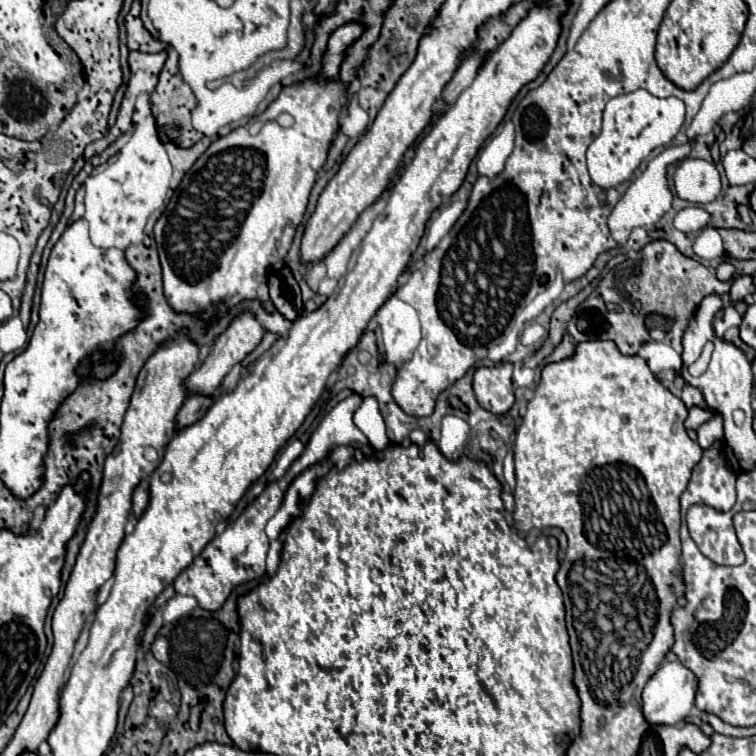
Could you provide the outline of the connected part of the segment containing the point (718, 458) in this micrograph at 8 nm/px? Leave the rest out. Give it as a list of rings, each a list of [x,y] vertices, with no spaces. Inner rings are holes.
[[[722,441],[704,449],[700,463],[692,469],[690,483],[680,497],[682,517],[694,503],[710,505],[718,511],[730,511],[736,501],[736,477],[724,455]]]

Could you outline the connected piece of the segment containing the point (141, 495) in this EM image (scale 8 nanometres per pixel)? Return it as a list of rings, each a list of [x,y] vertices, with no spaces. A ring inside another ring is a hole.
[[[138,486],[132,496],[132,510],[137,519],[139,519],[148,506],[149,494]]]

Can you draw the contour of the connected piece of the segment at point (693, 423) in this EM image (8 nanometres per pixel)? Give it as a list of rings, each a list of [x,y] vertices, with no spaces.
[[[692,407],[688,411],[688,419],[684,423],[686,429],[698,429],[702,423],[706,423],[708,419],[712,419],[716,415],[714,409],[702,409],[702,407]]]

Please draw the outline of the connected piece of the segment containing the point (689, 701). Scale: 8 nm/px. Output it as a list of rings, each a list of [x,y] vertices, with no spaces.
[[[664,661],[660,669],[650,677],[642,691],[642,713],[650,725],[678,725],[694,707],[696,695],[696,677],[682,663]]]

